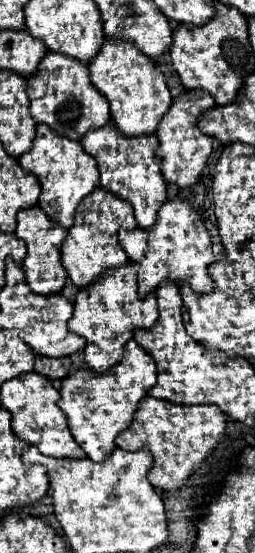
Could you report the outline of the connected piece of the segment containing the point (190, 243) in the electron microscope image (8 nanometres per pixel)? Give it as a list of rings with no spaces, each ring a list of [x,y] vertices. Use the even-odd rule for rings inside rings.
[[[173,197],[163,203],[159,209],[159,217],[151,229],[121,229],[121,245],[129,255],[131,265],[137,265],[137,293],[143,299],[149,291],[156,291],[163,279],[177,279],[179,273],[185,273],[185,281],[189,281],[195,293],[210,293],[215,285],[209,275],[209,265],[213,261],[211,253],[211,237],[205,227],[203,215],[195,211],[185,199]]]

